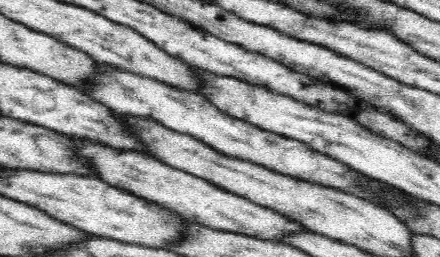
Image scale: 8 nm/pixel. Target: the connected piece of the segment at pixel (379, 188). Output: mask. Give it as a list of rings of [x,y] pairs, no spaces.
[[[98,64],[98,73],[94,75],[92,83],[86,87],[80,87],[80,90],[116,114],[128,116],[128,118],[152,119],[170,131],[188,135],[190,138],[204,143],[224,157],[256,164],[276,172],[278,175],[343,191],[360,199],[366,199],[376,206],[381,205],[383,208],[384,202],[382,201],[386,199],[388,187],[399,203],[412,205],[416,201],[416,198],[412,198],[410,194],[380,180],[373,180],[364,176],[348,165],[313,150],[306,143],[288,139],[282,135],[255,127],[241,119],[232,118],[219,111],[218,107],[204,96],[196,95],[191,91],[180,91],[175,87],[168,87],[163,83],[152,81],[151,78],[132,75],[127,71],[118,71],[103,64]]]

